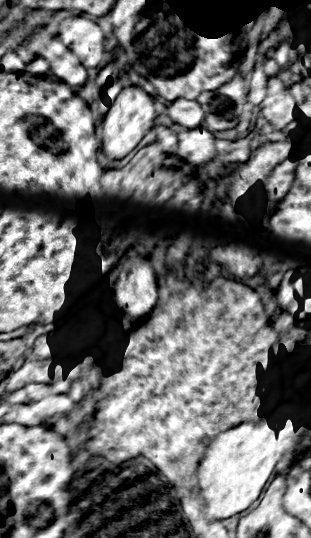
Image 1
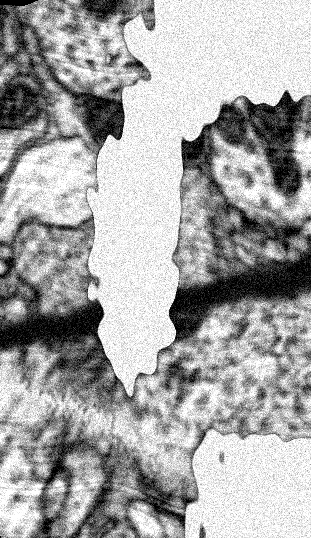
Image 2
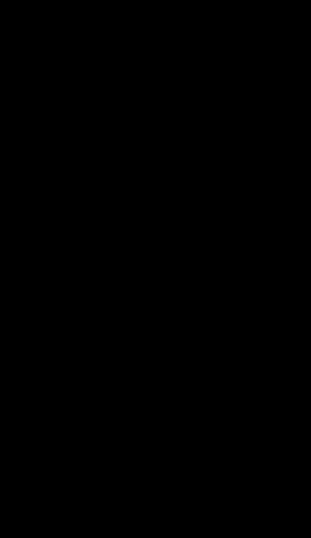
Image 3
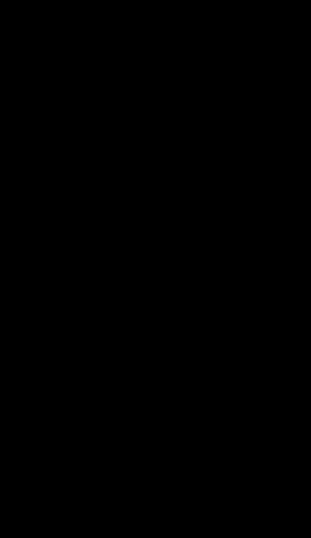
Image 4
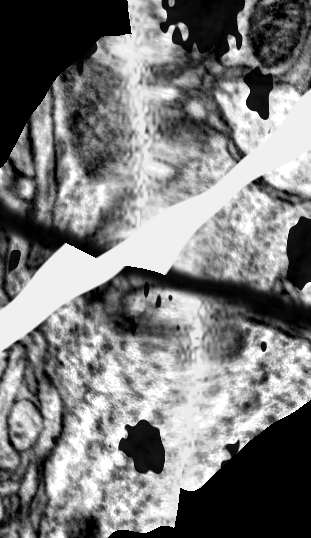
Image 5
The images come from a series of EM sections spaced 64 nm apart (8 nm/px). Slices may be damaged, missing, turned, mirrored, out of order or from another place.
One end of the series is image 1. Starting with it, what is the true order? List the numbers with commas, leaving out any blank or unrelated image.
1, 2, 5

